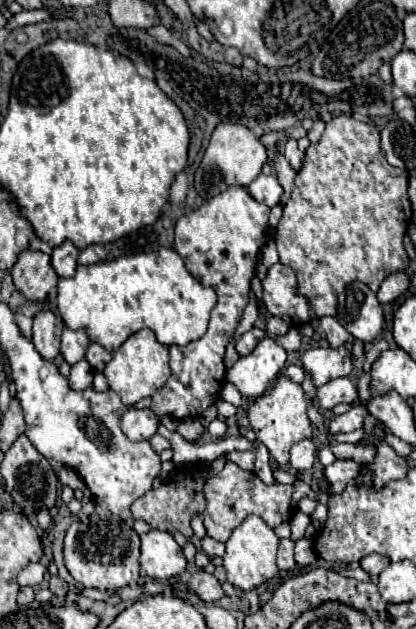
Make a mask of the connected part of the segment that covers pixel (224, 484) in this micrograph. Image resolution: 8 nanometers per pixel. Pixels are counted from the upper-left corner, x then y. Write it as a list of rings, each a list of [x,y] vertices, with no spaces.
[[[228,460],[224,470],[220,474],[212,476],[204,484],[204,494],[206,494],[206,502],[208,502],[208,506],[202,514],[204,528],[206,528],[208,536],[218,542],[226,542],[230,538],[230,534],[234,532],[234,528],[238,528],[250,514],[260,516],[270,528],[276,528],[294,516],[294,510],[290,506],[292,490],[294,488],[286,486],[286,484],[266,486],[256,474],[246,472],[238,464]]]

